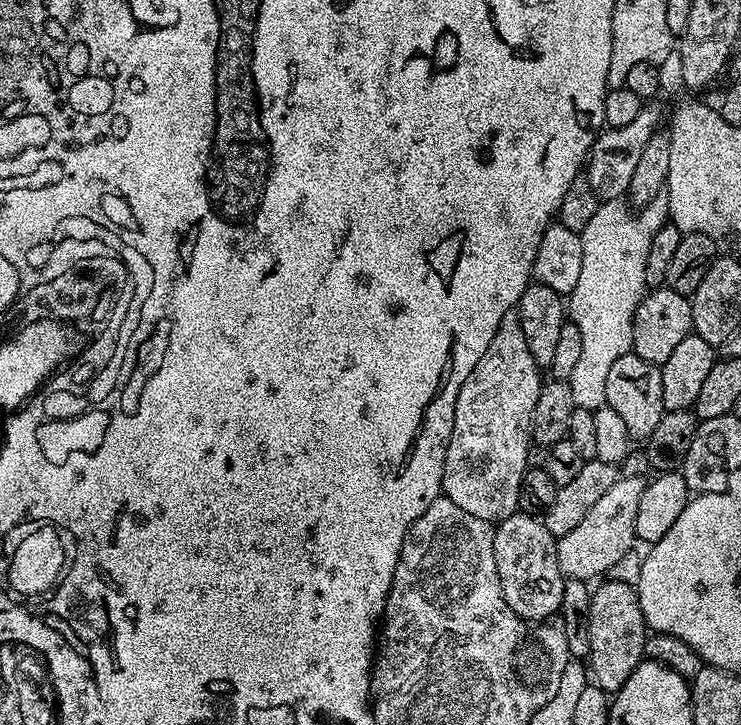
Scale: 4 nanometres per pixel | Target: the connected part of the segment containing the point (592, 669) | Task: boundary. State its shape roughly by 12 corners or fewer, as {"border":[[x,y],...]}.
{"border":[[633,585],[591,589],[586,668],[614,694],[645,659]]}

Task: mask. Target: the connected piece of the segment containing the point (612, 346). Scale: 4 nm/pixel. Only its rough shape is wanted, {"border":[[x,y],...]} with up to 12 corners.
{"border":[[667,195],[639,210],[604,200],[580,233],[566,300],[582,354],[577,408],[607,405],[606,378],[632,351],[646,254]]}

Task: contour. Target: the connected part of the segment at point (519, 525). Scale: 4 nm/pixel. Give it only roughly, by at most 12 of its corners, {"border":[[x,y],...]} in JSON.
{"border":[[517,510],[495,525],[502,594],[529,622],[560,611],[557,537]]}

